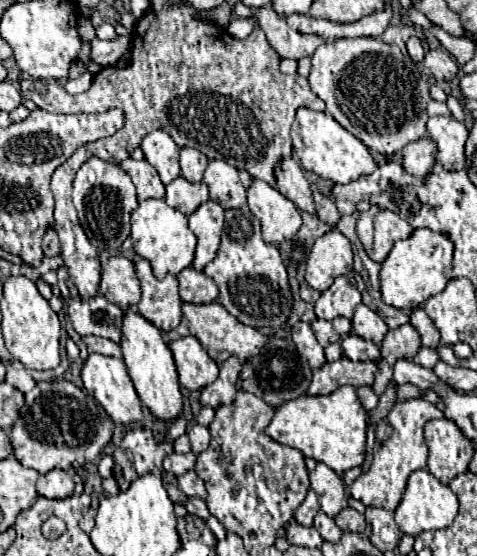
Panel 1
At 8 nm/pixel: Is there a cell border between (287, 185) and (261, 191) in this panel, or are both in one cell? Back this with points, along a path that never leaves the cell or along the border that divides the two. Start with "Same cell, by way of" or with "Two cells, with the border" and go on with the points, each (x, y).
Two cells, with the border (275, 187), (284, 197), (290, 199), (301, 212)

